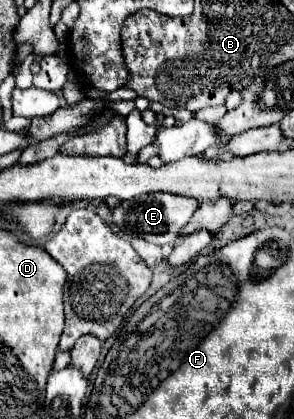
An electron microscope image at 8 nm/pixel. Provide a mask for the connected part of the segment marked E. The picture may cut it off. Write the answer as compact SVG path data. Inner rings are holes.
M151 192L151 194L145 194L145 196L137 196L133 200L121 200L111 210L111 218L113 218L113 224L117 224L125 234L139 236L139 238L153 242L157 246L165 246L165 244L177 242L179 230L189 222L189 218L197 210L197 206L199 206L197 200L189 200L185 196Z

